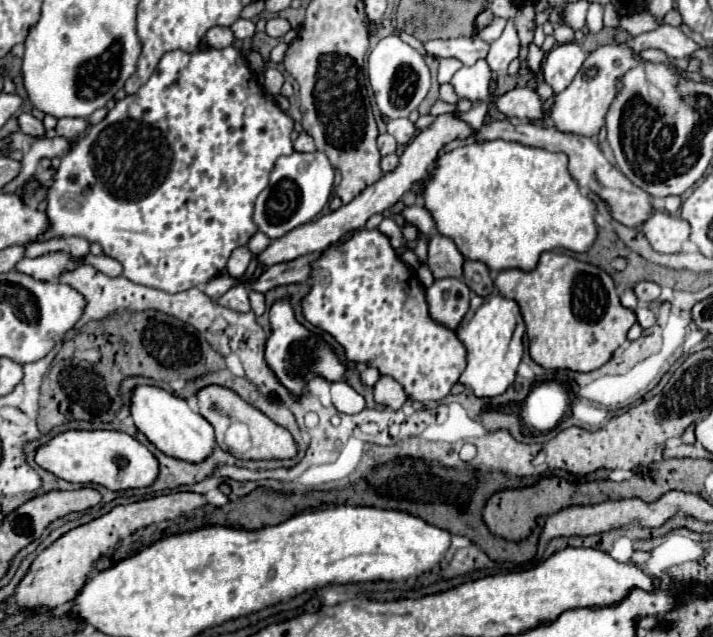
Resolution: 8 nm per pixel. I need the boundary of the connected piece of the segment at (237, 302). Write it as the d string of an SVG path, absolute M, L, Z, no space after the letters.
M236 285L232 289L228 289L216 303L220 303L222 307L228 307L228 309L234 309L234 311L240 311L240 313L246 313L250 311L250 301L248 301L248 289L242 287L242 285Z

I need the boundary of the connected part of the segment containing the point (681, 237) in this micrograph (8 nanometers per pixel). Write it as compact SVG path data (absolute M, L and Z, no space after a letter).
M656 211L642 225L642 233L658 253L680 253L690 237L690 225L680 217Z

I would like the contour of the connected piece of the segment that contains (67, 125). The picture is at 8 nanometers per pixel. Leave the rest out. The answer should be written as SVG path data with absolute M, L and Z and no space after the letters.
M58 119L58 125L56 125L56 133L62 135L62 137L76 137L80 133L84 133L84 129L88 127L86 119Z

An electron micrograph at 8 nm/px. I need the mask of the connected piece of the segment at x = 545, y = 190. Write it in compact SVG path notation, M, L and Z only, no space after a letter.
M496 139L458 147L438 157L430 177L432 179L426 183L424 191L424 205L432 213L438 233L452 239L466 259L482 261L492 271L532 271L544 251L568 249L574 253L584 253L596 241L596 203L580 193L578 183L568 171L568 157L564 153L550 153L546 149Z

